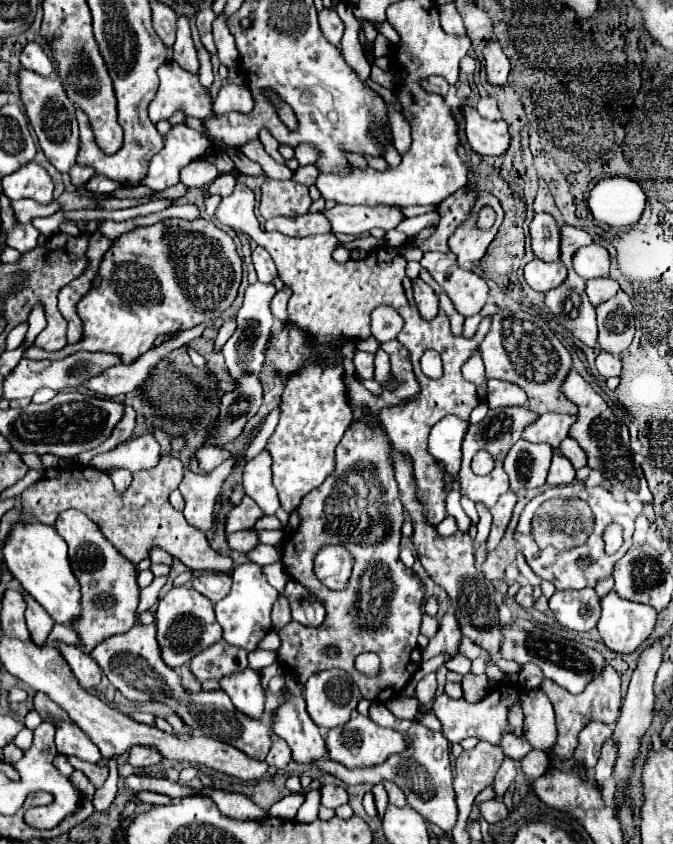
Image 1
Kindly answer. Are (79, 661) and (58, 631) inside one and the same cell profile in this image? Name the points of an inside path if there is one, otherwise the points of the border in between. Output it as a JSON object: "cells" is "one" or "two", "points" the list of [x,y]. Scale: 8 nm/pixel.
{"cells":"two","points":[[55,645],[56,641],[61,641],[65,644],[81,646]]}

